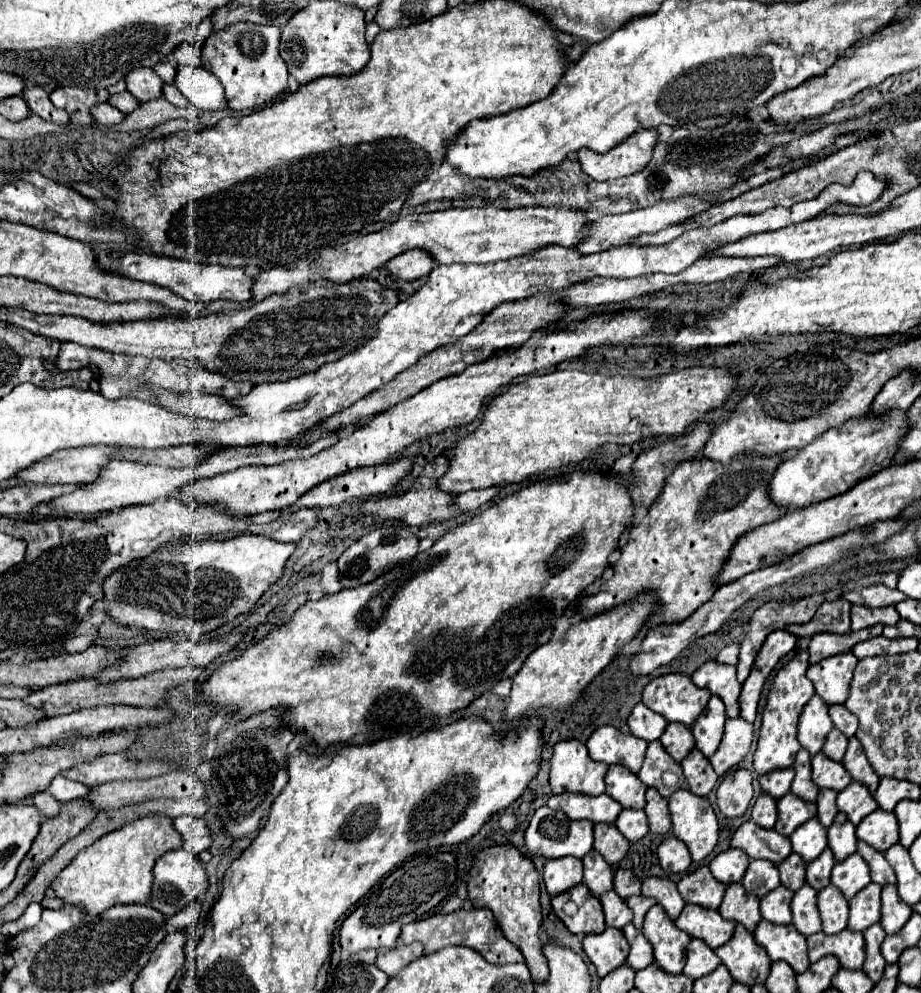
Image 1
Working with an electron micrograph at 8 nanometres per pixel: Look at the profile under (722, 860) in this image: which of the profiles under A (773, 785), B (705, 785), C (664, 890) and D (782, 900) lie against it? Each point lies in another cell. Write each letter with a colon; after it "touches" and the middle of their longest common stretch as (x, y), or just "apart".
A: apart
B: apart
C: apart
D: apart

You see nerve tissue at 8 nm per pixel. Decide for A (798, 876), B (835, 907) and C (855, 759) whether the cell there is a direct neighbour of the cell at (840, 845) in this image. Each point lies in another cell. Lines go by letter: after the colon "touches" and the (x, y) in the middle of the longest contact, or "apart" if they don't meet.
A: apart
B: apart
C: apart

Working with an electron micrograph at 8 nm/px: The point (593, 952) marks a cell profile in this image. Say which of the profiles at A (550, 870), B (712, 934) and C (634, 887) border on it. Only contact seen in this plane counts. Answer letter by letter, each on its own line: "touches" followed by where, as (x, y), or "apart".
A: apart
B: apart
C: apart

